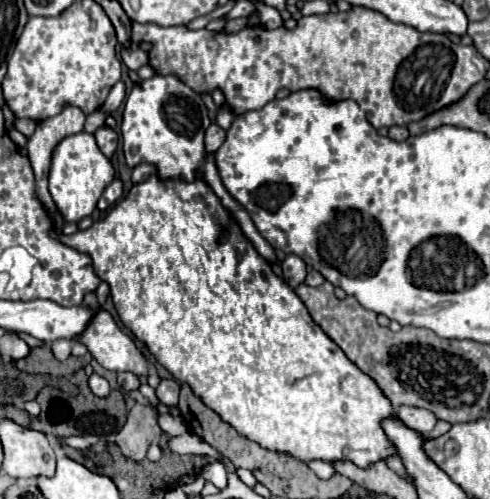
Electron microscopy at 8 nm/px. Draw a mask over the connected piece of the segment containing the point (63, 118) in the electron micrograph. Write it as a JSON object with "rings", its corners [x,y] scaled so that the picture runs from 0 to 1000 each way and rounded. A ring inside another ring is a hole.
{"rings":[[[133,214],[116,234],[100,234],[76,251],[76,263],[67,275],[55,283],[55,303],[59,303],[59,323],[71,347],[71,371],[76,371],[76,399],[92,415],[92,423],[108,439],[112,463],[124,471],[129,459],[129,439],[108,411],[108,399],[96,379],[96,355],[100,355],[100,335],[104,335],[104,311],[108,299],[120,291],[124,279],[149,267],[165,267],[173,246],[173,230],[157,214]]]}

